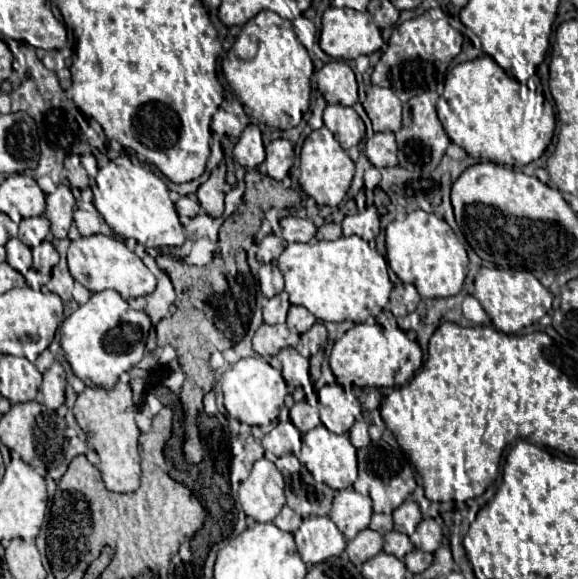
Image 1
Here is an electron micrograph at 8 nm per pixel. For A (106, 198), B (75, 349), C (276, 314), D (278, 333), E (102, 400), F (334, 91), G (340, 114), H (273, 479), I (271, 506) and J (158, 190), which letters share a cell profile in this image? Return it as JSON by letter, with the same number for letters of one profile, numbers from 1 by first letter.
{"A":1,"B":2,"C":3,"D":4,"E":5,"F":6,"G":7,"H":8,"I":8,"J":1}

